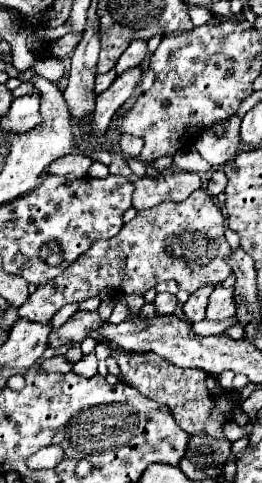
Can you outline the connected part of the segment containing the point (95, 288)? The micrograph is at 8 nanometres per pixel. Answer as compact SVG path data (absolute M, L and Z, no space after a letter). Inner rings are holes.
M203 189L191 193L185 201L165 201L157 207L137 211L135 219L125 223L117 237L97 241L87 253L73 261L65 273L37 287L37 291L19 307L19 317L29 317L45 325L61 307L97 297L107 287L115 293L121 289L125 295L145 295L157 283L171 279L187 293L195 293L199 287L207 285L215 287L231 275L231 269L225 261L231 253L231 247L225 241L223 231L225 215Z

